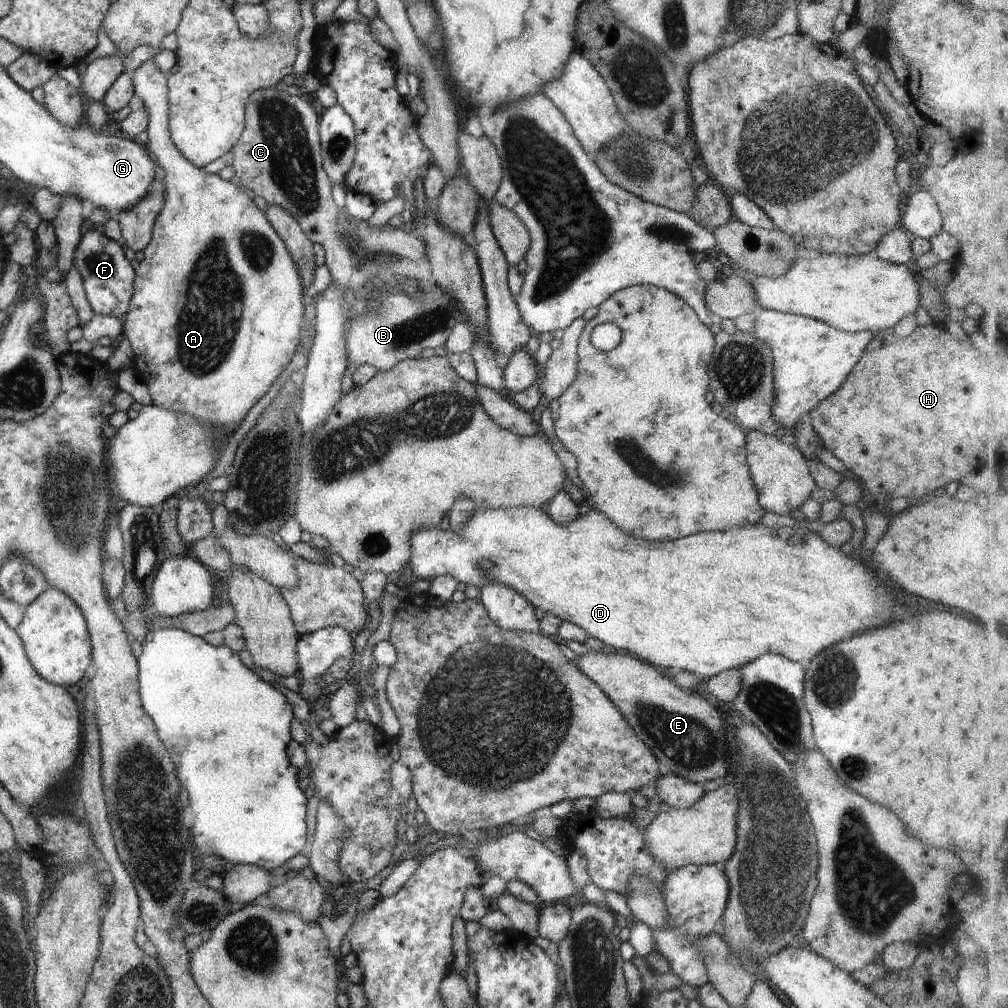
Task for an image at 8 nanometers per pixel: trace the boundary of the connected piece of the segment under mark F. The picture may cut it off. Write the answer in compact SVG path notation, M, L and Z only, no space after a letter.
M95 226L84 231L73 258L74 269L80 273L91 309L96 315L120 320L128 312L136 276L135 269L122 249L115 240L108 238L100 227Z

